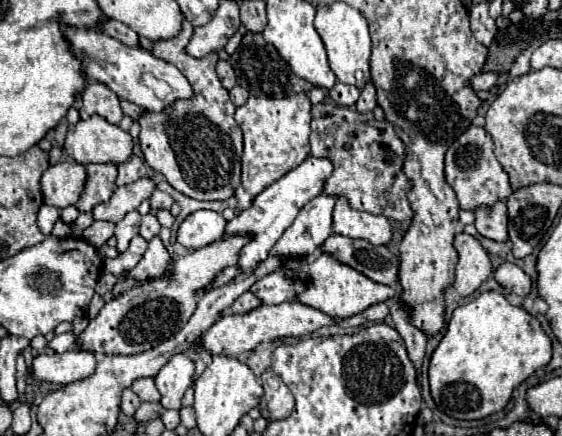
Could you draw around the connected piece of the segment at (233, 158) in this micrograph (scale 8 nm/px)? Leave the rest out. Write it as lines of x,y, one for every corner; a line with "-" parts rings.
183,20
183,28
175,38
153,42
151,54
173,62
185,74
193,86
193,98
177,100
173,106
153,114
143,110
139,116
141,134
139,144
145,156
145,162
161,172
167,182
181,194
195,200
227,200
235,194
241,174
241,154
243,154
243,132
235,122
235,106
229,98
229,92
223,88
217,78
215,66
219,62
217,52
211,52
203,58
193,58
185,52
193,26
189,20

